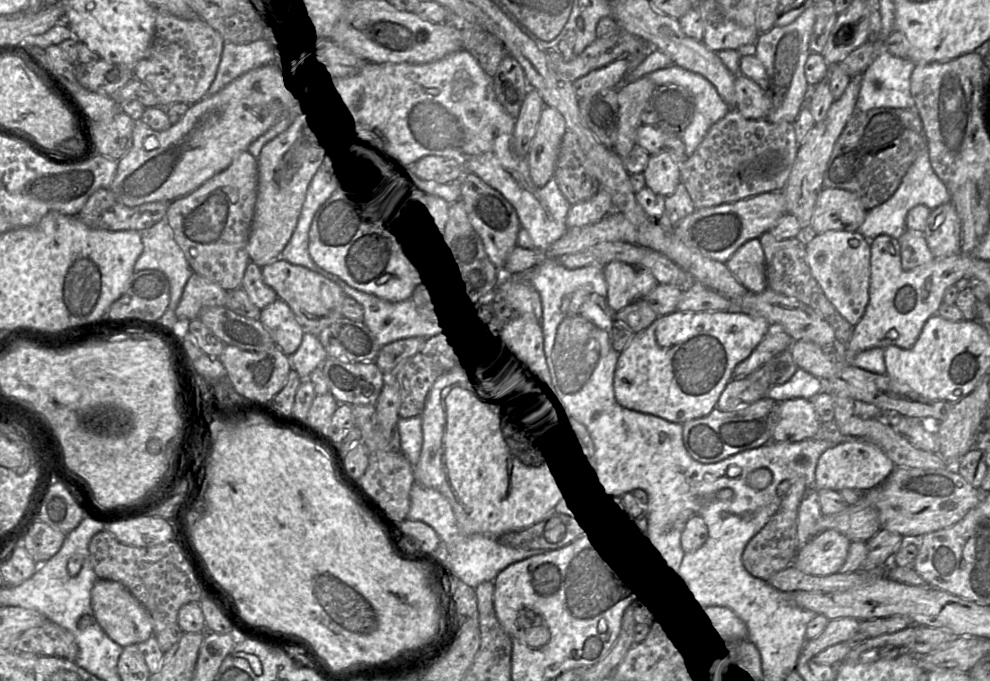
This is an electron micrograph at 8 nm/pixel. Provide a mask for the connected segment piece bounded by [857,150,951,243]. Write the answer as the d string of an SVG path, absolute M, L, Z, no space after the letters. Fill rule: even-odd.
M924 150L909 167L894 194L887 201L867 211L864 222L857 231L870 243L872 239L881 234L889 235L898 240L906 230L906 215L911 208L924 205L933 210L950 201L949 191L931 166L929 150Z

